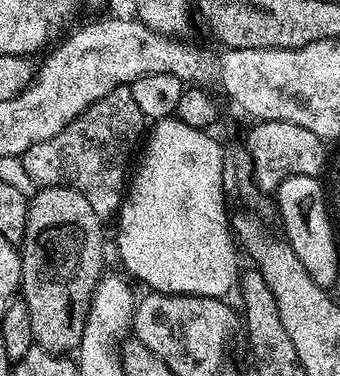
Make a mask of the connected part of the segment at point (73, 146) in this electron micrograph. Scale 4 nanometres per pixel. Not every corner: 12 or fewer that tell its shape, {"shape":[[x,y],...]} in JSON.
{"shape":[[110,90],[54,138],[24,151],[33,185],[120,211],[146,117]]}

